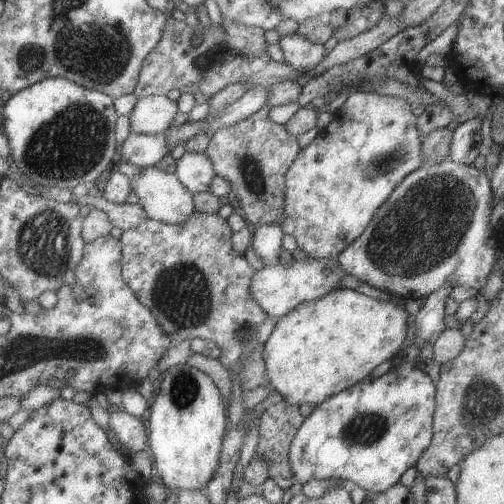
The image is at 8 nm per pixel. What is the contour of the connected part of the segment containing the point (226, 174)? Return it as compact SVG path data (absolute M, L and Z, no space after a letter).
M265 104L241 122L219 128L209 138L207 147L203 150L215 175L229 182L232 196L239 199L245 221L252 229L265 224L280 225L281 220L285 218L285 172L289 170L291 162L297 158L300 150L296 138L291 136L283 125L271 122L267 116L269 108Z

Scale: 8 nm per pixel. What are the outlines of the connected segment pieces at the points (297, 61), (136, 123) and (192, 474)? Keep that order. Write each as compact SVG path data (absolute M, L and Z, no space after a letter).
M296 32L281 36L278 46L281 48L284 63L296 70L309 70L321 63L325 48L321 44L309 42L308 38Z
M149 95L137 99L133 110L129 112L129 133L155 135L165 133L177 112L177 102L172 102L167 96Z
M184 364L170 366L159 377L153 402L148 406L145 416L147 427L147 451L152 461L153 475L172 493L181 490L201 490L211 480L219 466L219 452L223 443L223 434L227 426L225 408L219 390L211 378Z

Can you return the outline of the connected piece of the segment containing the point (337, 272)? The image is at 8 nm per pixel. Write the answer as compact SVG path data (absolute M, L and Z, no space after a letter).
M336 258L329 260L306 260L294 261L292 265L282 266L277 263L273 266L262 267L255 270L255 274L249 280L249 294L253 302L259 306L267 316L277 320L303 302L316 300L339 287L339 280L345 272L339 268Z

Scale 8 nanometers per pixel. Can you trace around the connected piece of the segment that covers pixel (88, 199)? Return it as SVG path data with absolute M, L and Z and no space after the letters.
M101 194L98 196L81 196L77 198L76 204L89 206L89 208L95 208L105 212L109 222L113 224L113 227L118 227L122 231L135 228L143 220L146 220L145 212L140 208L138 204L114 204L107 202L105 198L102 198Z

